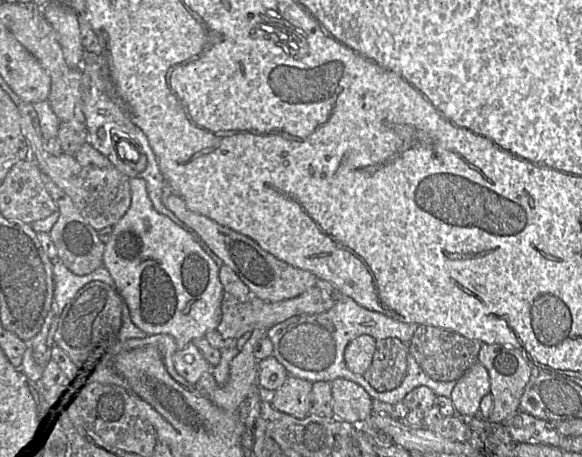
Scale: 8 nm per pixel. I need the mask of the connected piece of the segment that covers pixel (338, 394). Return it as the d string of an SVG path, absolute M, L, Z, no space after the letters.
M336 378L331 383L333 413L342 421L351 424L363 424L374 413L373 398L357 383Z

